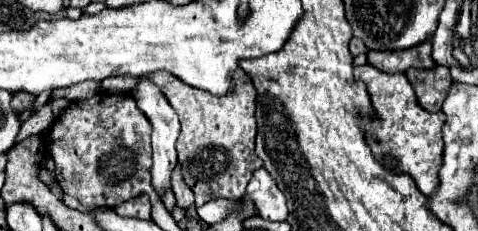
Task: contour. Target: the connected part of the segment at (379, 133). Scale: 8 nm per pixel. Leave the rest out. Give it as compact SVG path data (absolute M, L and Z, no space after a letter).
M364 63L360 67L354 67L354 77L364 81L374 105L374 111L378 113L378 121L362 125L366 133L372 135L372 151L376 157L382 157L384 153L390 155L396 163L396 169L400 173L408 173L414 177L418 189L428 197L438 189L438 169L442 169L442 125L444 125L444 113L428 113L418 105L414 87L410 85L410 79L406 73L384 73L370 63Z

